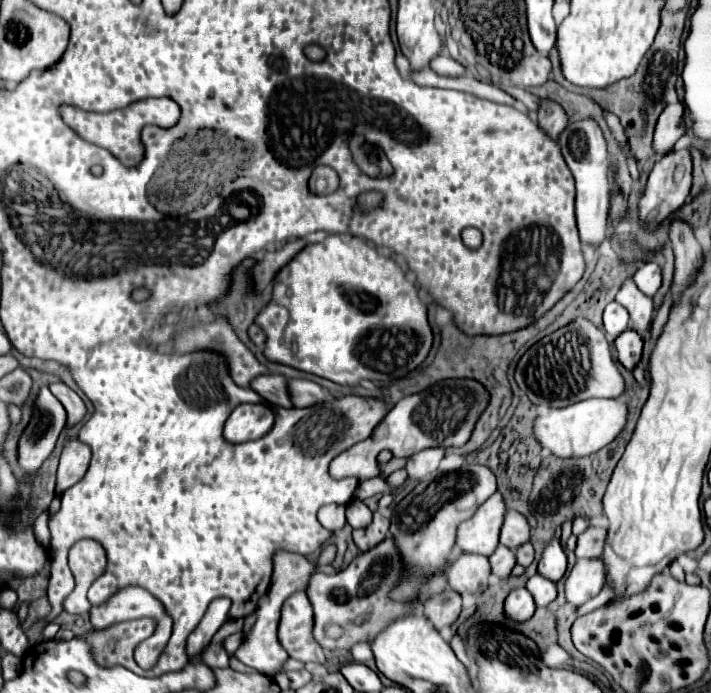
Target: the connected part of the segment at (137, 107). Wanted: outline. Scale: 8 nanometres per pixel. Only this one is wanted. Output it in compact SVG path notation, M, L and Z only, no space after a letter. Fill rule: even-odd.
M146 98L140 102L132 102L132 106L114 110L114 112L104 112L104 114L76 110L74 106L60 106L60 116L86 142L92 142L96 146L112 150L112 154L116 154L126 166L136 166L141 162L144 155L140 130L146 124L156 124L162 128L174 126L180 118L180 106L170 98Z

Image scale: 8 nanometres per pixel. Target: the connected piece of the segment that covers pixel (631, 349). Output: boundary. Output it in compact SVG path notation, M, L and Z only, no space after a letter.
M626 330L622 332L616 342L614 342L616 350L618 350L618 360L622 362L622 366L626 368L634 368L640 358L642 358L642 346L644 346L644 340L640 334L636 334L634 330Z

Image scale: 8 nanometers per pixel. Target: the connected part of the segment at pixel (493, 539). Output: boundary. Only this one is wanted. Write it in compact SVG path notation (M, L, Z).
M496 492L476 510L476 514L470 520L460 524L456 546L464 552L490 556L498 546L504 514L506 514L504 500L500 498L500 492Z

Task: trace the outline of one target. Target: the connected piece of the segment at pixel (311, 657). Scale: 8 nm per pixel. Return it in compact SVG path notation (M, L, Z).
M306 592L292 594L282 604L282 618L278 626L280 644L286 648L290 658L302 662L326 662L322 646L312 636L312 606Z

